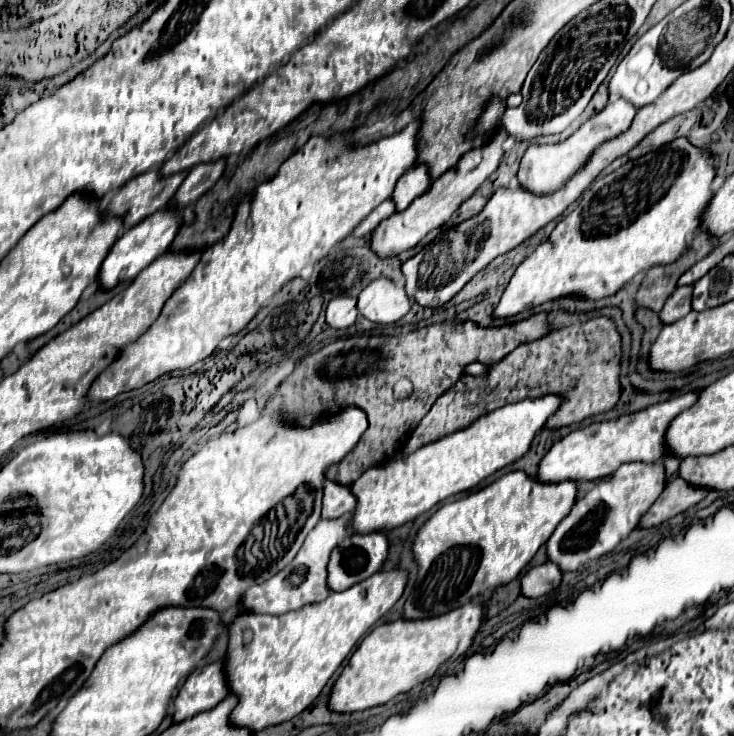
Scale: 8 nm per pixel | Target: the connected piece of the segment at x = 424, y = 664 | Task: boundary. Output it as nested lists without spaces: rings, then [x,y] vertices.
[[[468,602],[440,618],[394,620],[374,628],[352,654],[332,686],[328,708],[338,714],[362,712],[390,702],[400,692],[408,692],[432,678],[446,662],[458,660],[476,636],[484,616],[484,606]]]

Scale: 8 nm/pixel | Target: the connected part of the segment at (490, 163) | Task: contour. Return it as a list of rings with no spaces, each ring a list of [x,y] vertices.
[[[500,128],[490,144],[464,154],[460,158],[460,162],[456,164],[456,168],[450,168],[446,174],[442,174],[438,180],[434,180],[434,184],[424,194],[420,194],[404,212],[396,212],[390,218],[386,218],[374,230],[370,248],[378,256],[394,256],[394,254],[400,254],[408,248],[414,248],[430,230],[446,224],[450,220],[450,216],[458,210],[458,206],[466,200],[466,196],[472,194],[498,168],[498,164],[502,160],[502,154],[504,154],[502,152],[502,142],[506,138],[508,138],[508,134],[504,134],[504,130]]]

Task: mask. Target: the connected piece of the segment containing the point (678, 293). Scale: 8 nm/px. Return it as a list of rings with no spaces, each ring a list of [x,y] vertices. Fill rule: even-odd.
[[[680,286],[680,288],[676,288],[668,296],[664,308],[660,310],[660,322],[662,324],[672,324],[672,322],[684,318],[692,310],[690,308],[690,296],[692,296],[692,286]]]

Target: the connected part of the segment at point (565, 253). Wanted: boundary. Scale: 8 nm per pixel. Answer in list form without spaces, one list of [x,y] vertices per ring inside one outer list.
[[[674,138],[662,148],[626,162],[612,174],[596,180],[582,194],[580,204],[558,222],[552,230],[550,238],[542,242],[514,272],[508,282],[498,306],[492,312],[492,318],[508,318],[520,314],[522,310],[536,308],[544,302],[552,302],[558,298],[586,298],[600,300],[616,294],[622,286],[626,286],[638,272],[648,270],[652,266],[662,266],[674,262],[680,252],[688,246],[688,238],[700,226],[700,212],[712,198],[710,184],[714,180],[716,168],[710,156],[702,150],[694,148],[686,138]]]

